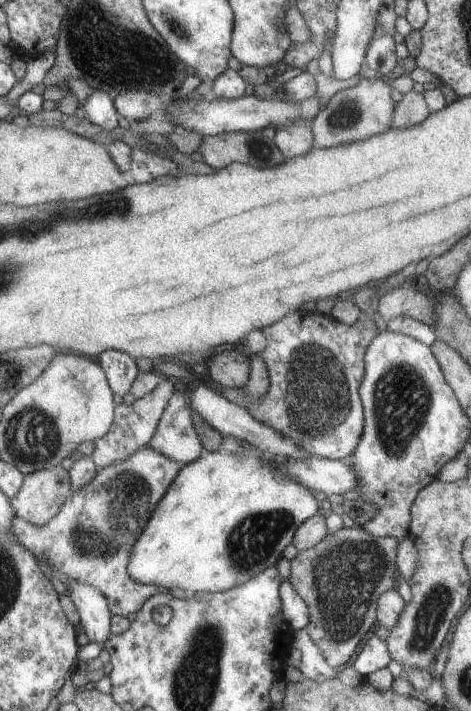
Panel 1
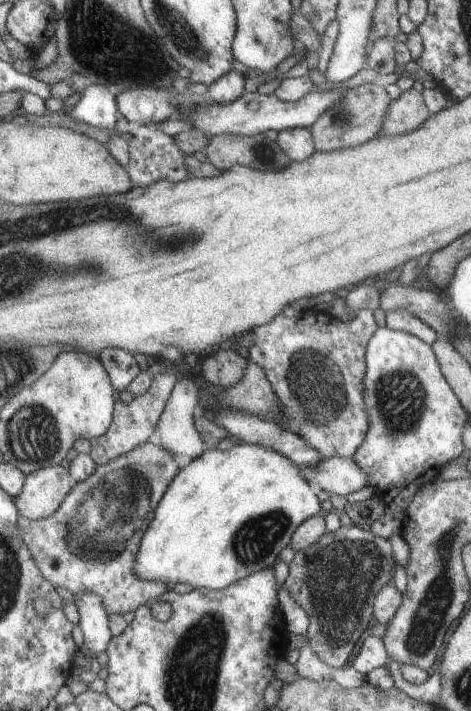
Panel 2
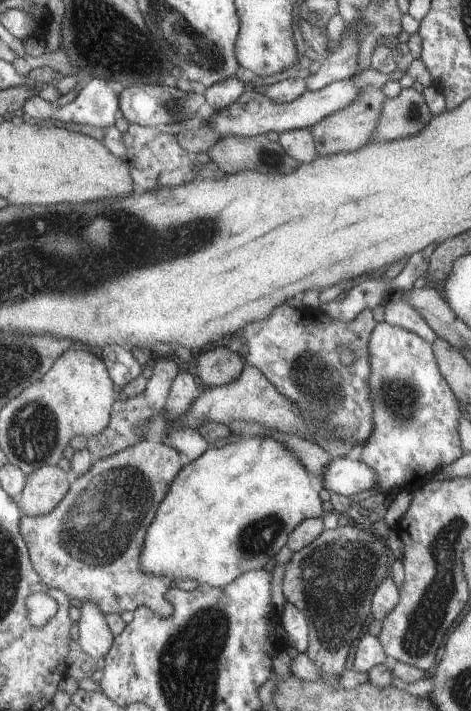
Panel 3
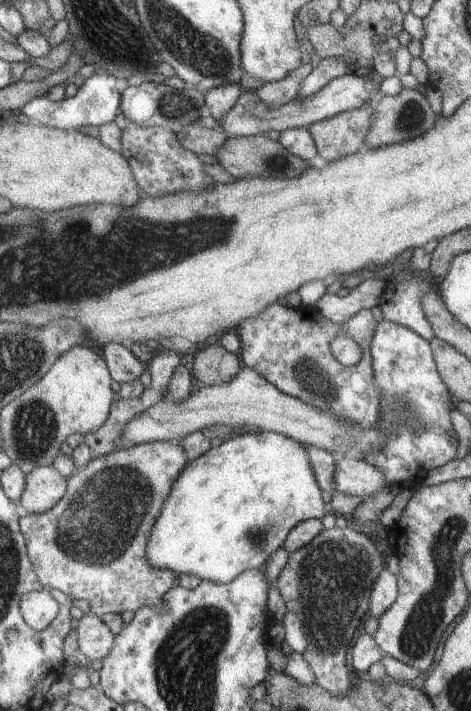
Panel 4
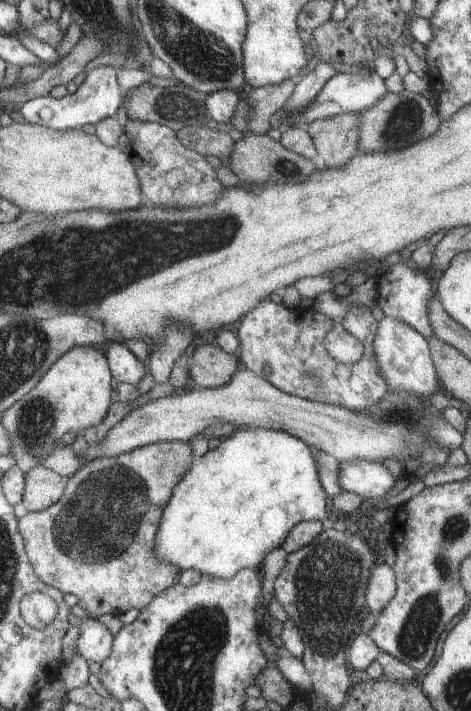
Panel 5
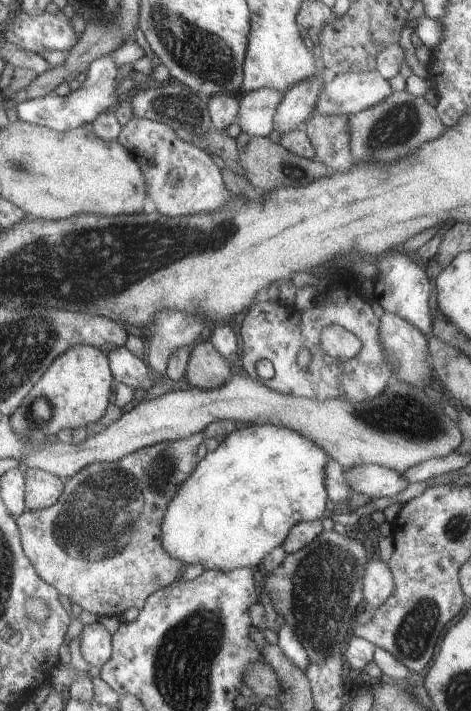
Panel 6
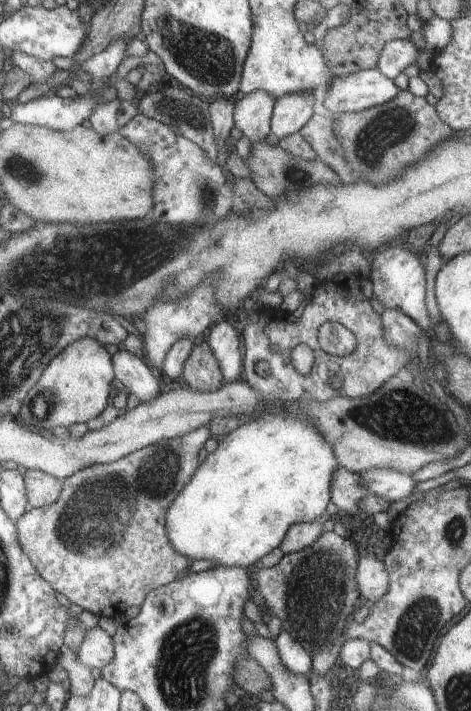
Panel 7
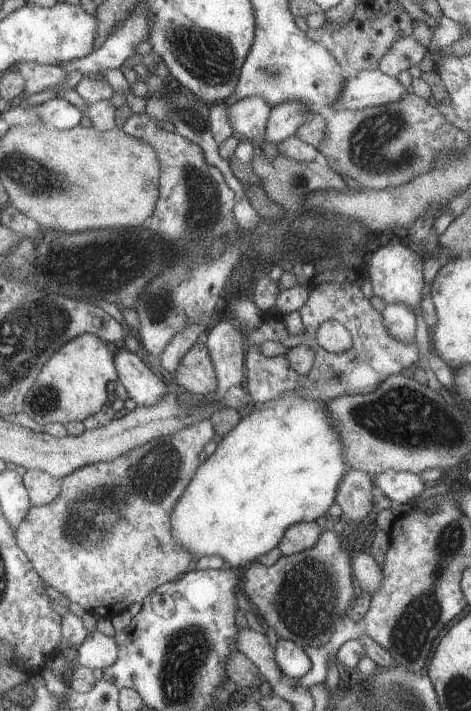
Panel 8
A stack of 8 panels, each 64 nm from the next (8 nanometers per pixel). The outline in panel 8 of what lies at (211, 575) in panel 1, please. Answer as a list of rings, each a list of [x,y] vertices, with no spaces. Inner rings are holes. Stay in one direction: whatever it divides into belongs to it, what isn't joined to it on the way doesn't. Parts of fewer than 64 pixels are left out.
[[[284,395],[265,403],[252,404],[251,408],[243,413],[243,419],[237,424],[236,428],[218,440],[215,452],[204,459],[201,468],[196,472],[196,476],[189,482],[185,492],[181,494],[180,500],[178,500],[170,515],[174,540],[180,546],[188,549],[195,557],[220,556],[226,564],[235,569],[246,569],[248,565],[252,565],[256,558],[260,559],[269,550],[276,549],[281,544],[289,526],[316,520],[322,521],[324,512],[330,508],[330,504],[334,502],[337,496],[341,480],[344,478],[346,471],[350,469],[349,466],[346,466],[343,444],[339,441],[337,432],[331,425],[330,415],[325,404],[320,401],[310,400],[309,395],[307,398],[298,395]]]

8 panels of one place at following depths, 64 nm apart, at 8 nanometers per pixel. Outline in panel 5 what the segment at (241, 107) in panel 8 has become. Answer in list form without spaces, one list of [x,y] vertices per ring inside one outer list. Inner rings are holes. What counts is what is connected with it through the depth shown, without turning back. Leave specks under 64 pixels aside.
[[[296,78],[288,79],[275,85],[264,85],[246,89],[247,101],[251,104],[253,112],[249,117],[250,133],[266,133],[271,126],[271,116],[282,110],[291,99],[297,83]]]

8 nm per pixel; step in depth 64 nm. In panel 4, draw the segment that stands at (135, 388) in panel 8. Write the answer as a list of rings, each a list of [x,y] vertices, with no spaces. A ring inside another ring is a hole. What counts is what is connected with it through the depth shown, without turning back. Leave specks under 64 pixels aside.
[[[108,343],[100,350],[117,385],[140,379],[146,364],[140,363],[129,348],[120,343]]]

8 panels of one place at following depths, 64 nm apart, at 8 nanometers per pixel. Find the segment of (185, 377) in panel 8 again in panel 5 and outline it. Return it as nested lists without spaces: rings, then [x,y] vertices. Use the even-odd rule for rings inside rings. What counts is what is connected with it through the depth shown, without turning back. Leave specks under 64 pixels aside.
[[[216,344],[197,346],[189,353],[189,374],[198,387],[214,388],[228,384],[241,367],[240,360]]]

